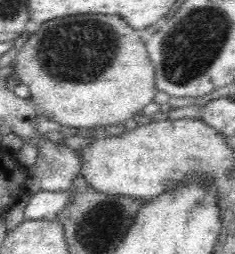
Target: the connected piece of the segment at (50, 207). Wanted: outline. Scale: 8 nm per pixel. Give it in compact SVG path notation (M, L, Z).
M65 189L65 191L40 191L30 194L29 200L23 206L24 218L26 220L57 220L57 213L67 209L73 193L70 189Z

